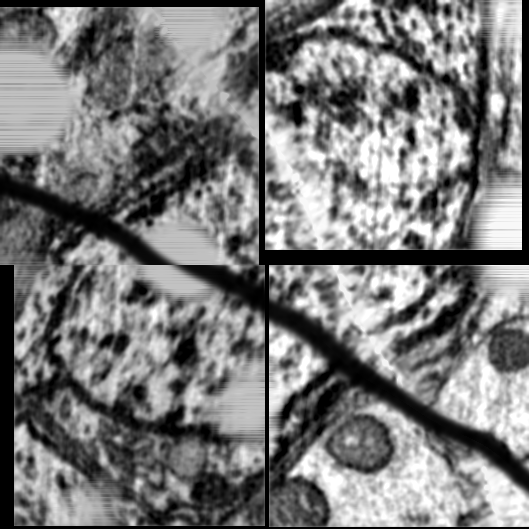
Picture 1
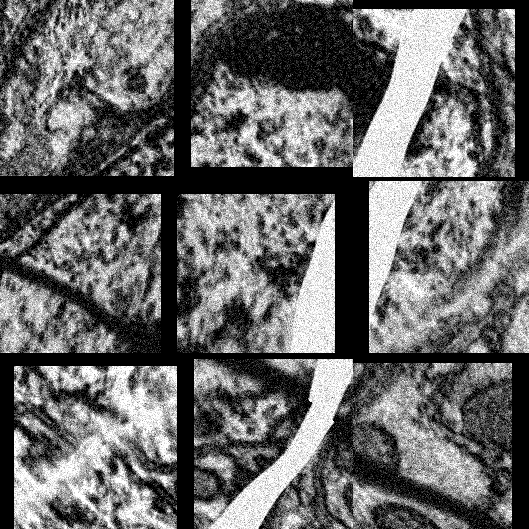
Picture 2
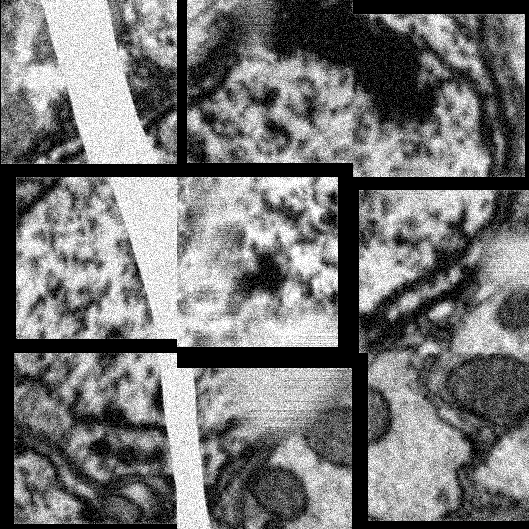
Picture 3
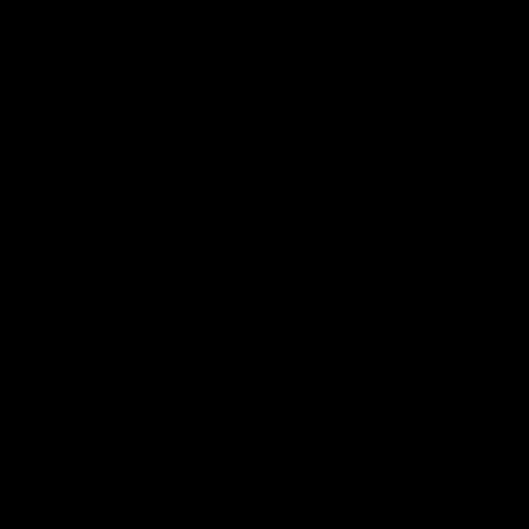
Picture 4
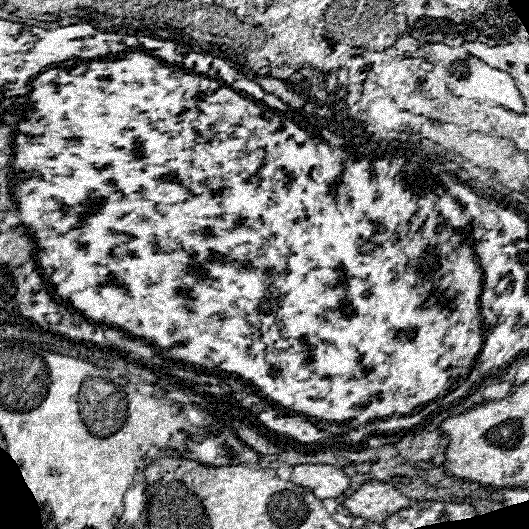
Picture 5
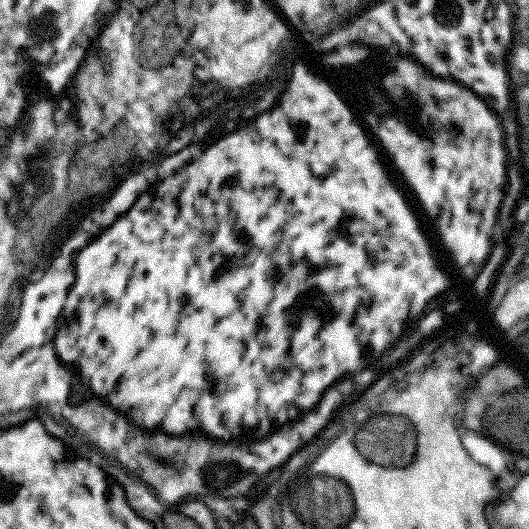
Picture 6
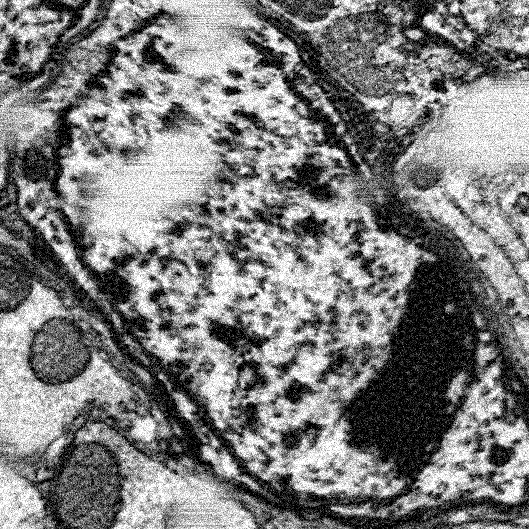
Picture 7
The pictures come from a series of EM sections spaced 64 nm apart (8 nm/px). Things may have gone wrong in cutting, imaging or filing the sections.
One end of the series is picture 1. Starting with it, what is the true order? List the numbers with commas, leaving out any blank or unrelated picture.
1, 5, 6, 3, 2, 7

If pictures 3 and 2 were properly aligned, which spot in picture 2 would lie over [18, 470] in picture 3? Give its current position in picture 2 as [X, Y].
[90, 472]

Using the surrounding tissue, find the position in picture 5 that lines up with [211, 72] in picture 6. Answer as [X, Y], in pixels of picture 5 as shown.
[348, 82]

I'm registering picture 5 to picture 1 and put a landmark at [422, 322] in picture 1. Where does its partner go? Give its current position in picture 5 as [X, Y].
[271, 417]

